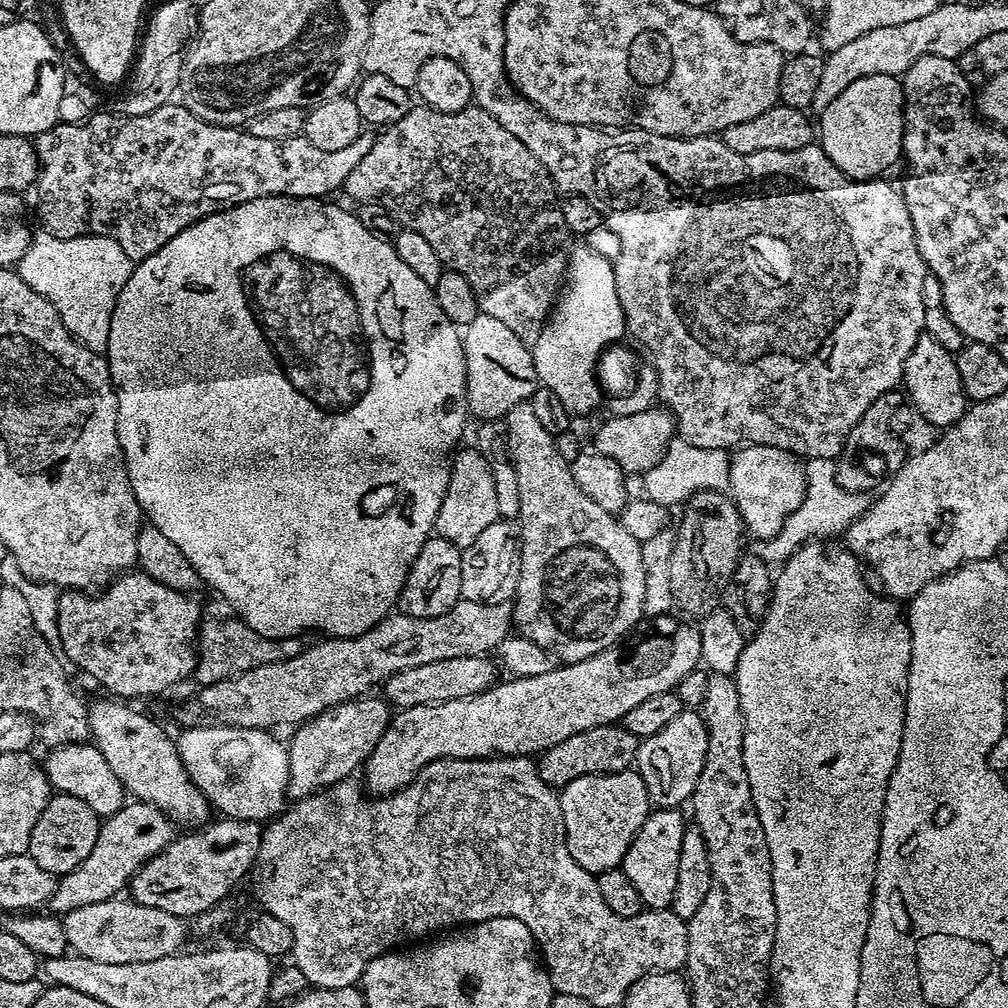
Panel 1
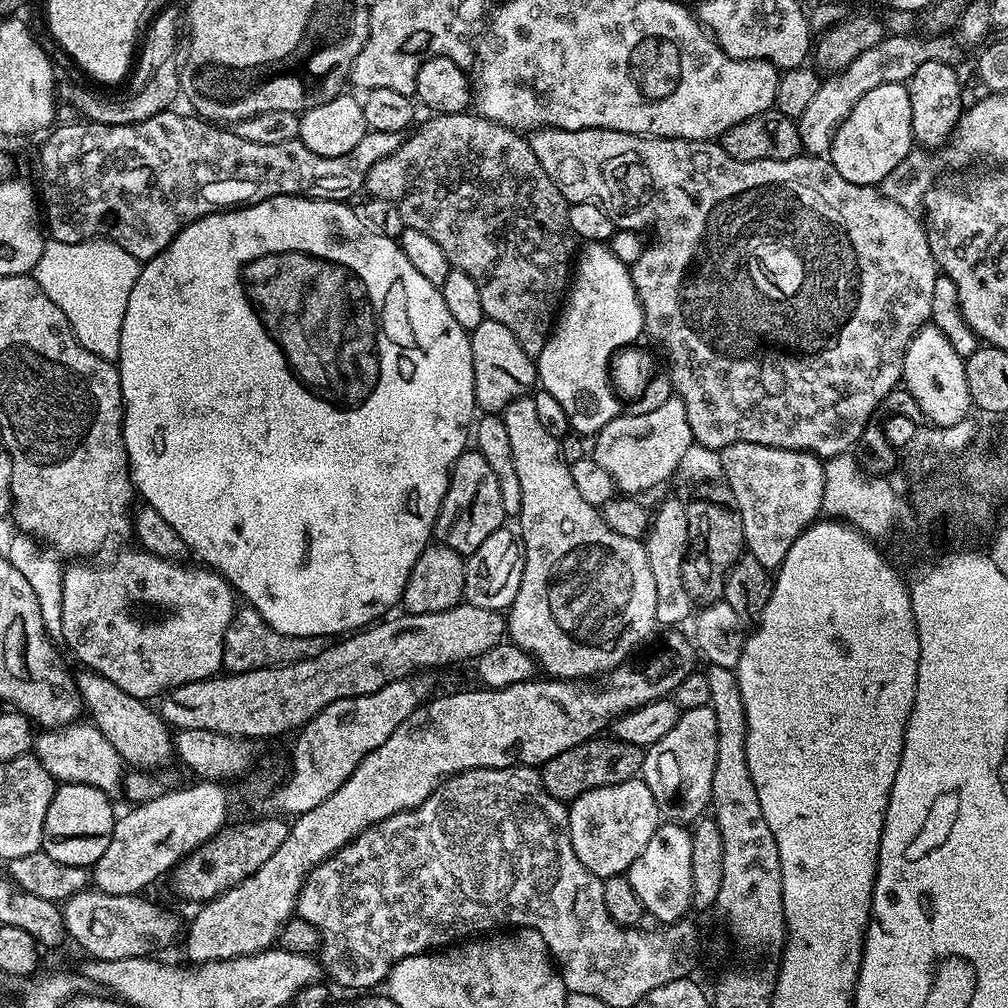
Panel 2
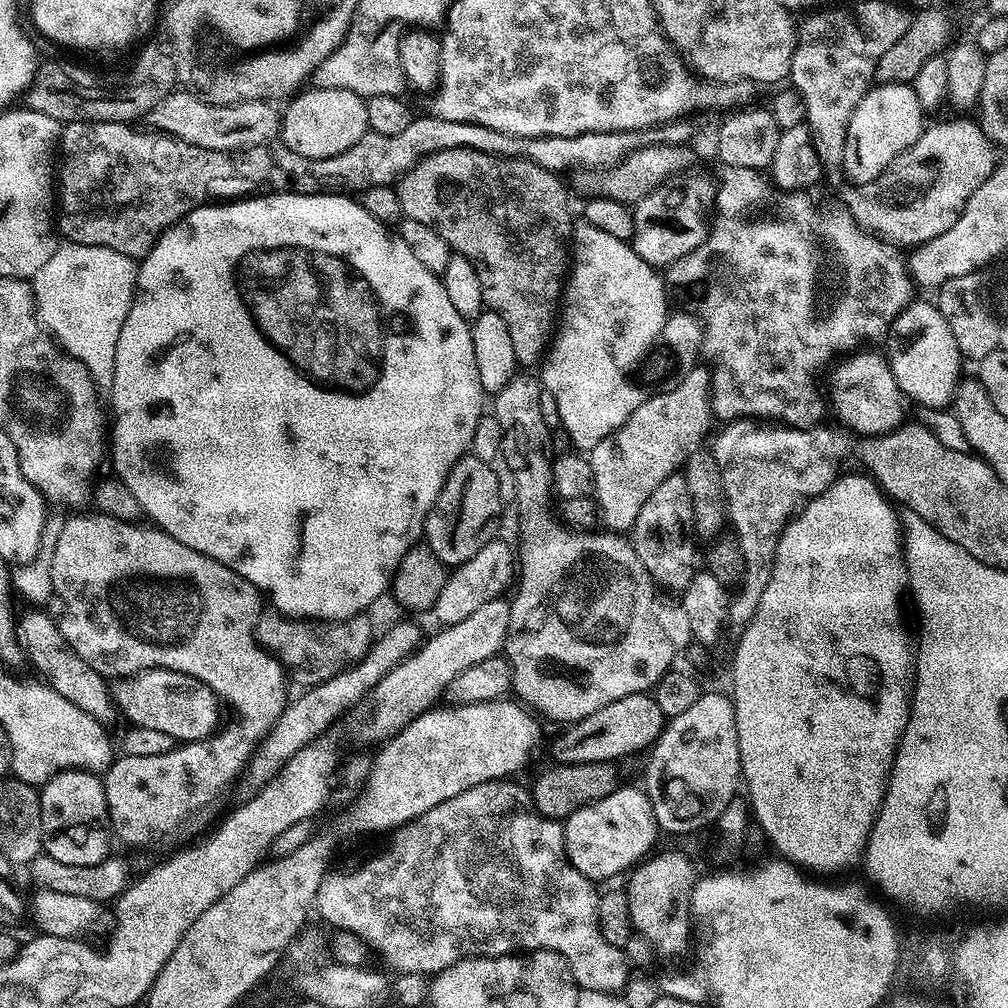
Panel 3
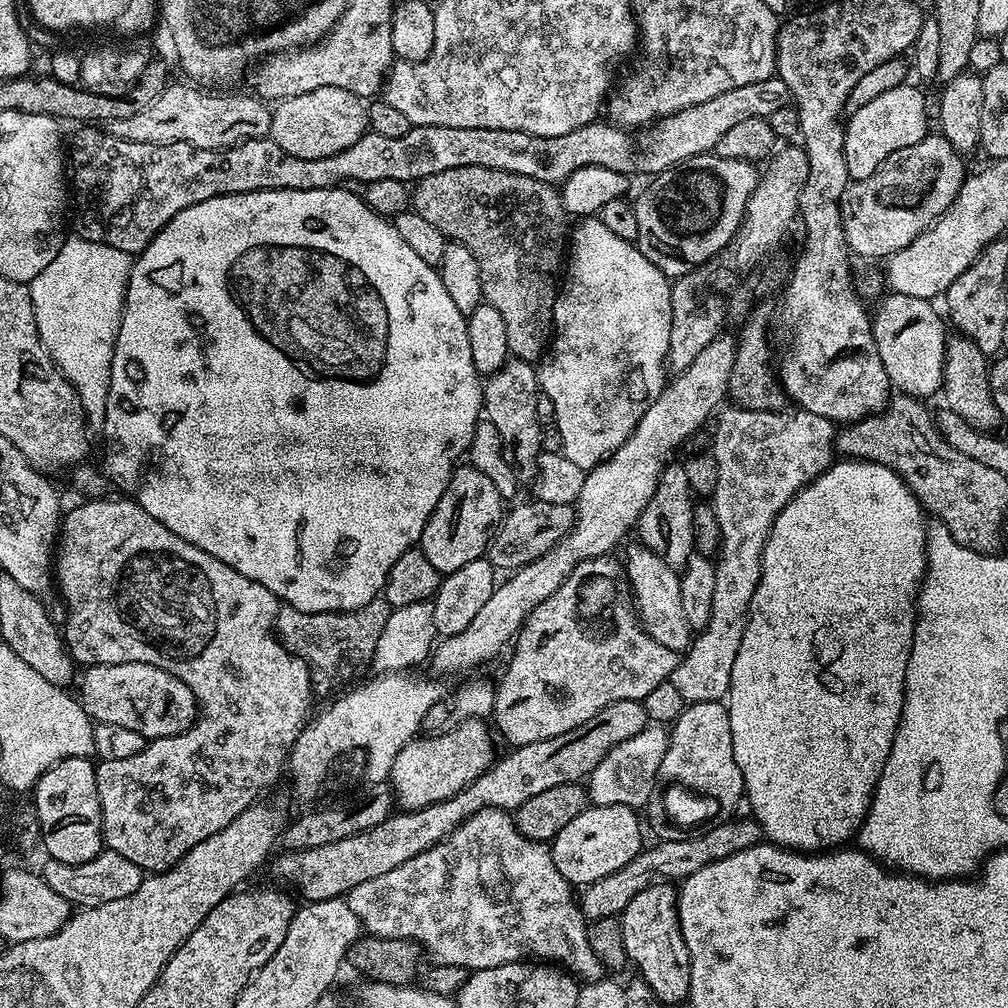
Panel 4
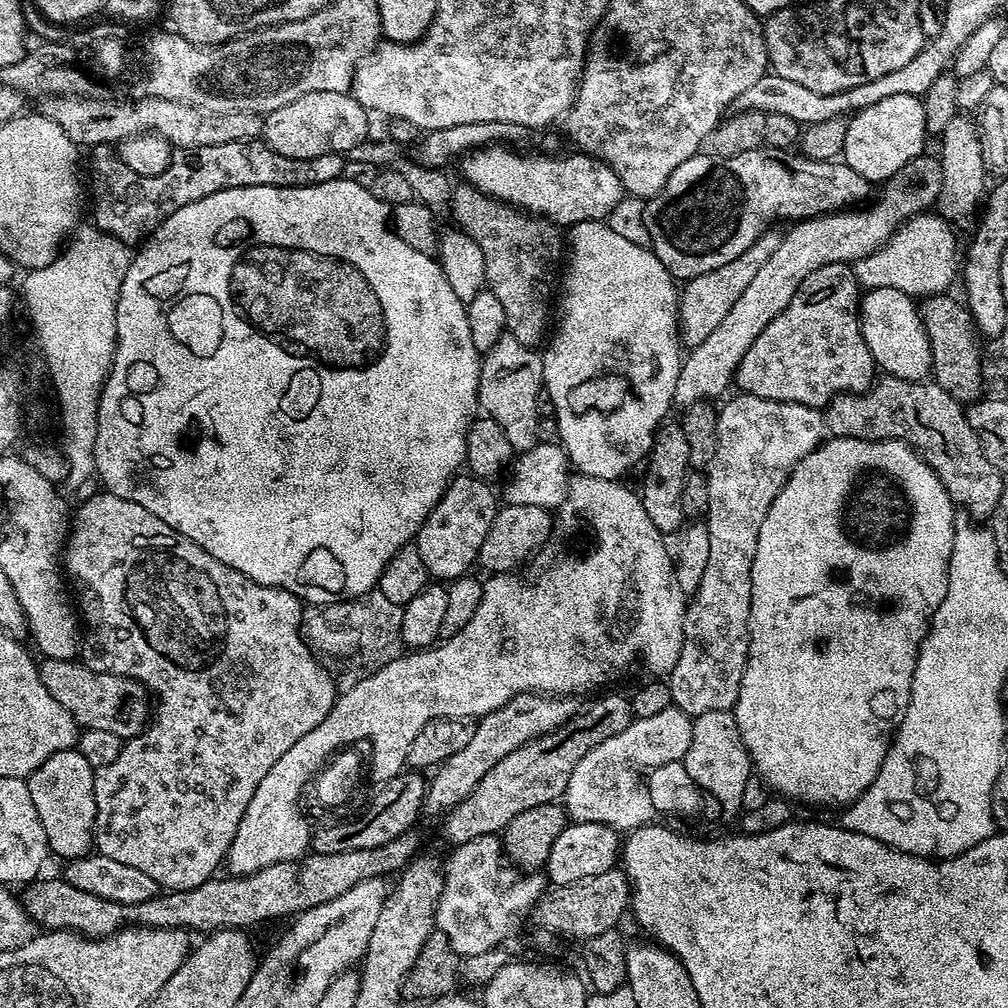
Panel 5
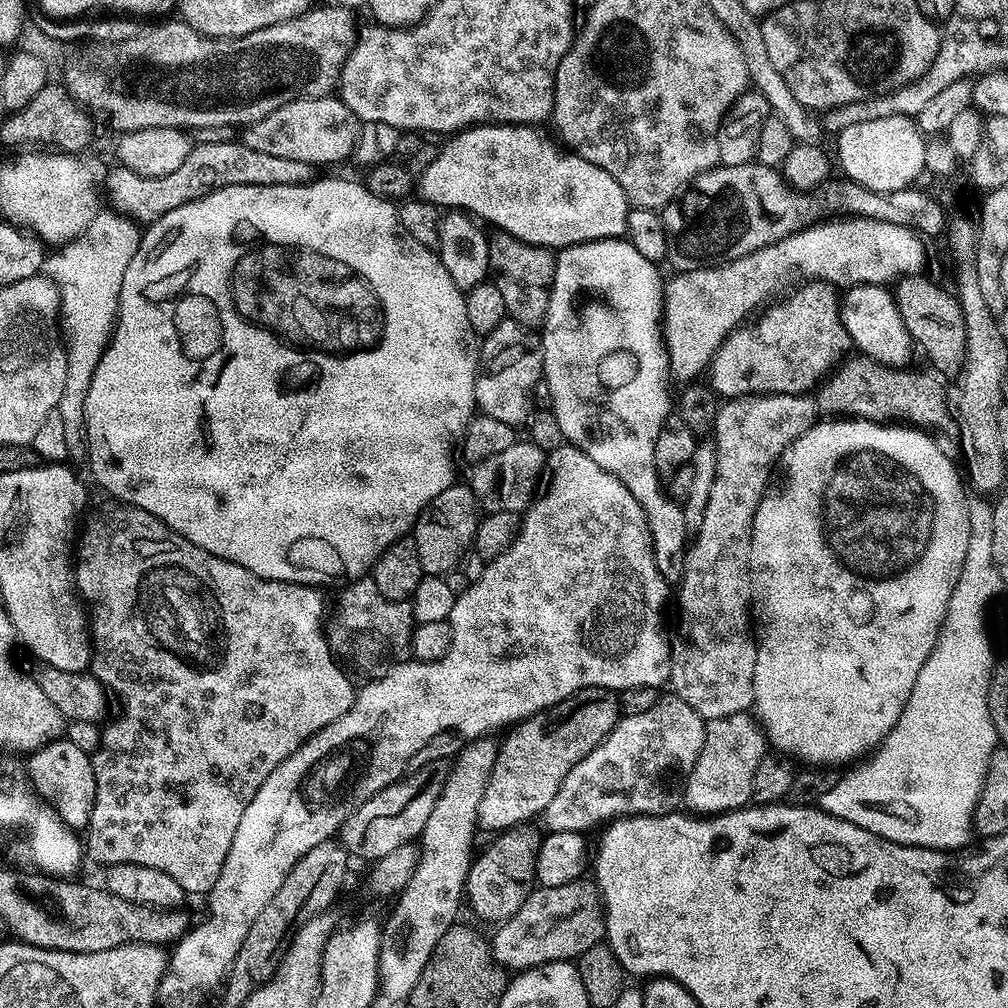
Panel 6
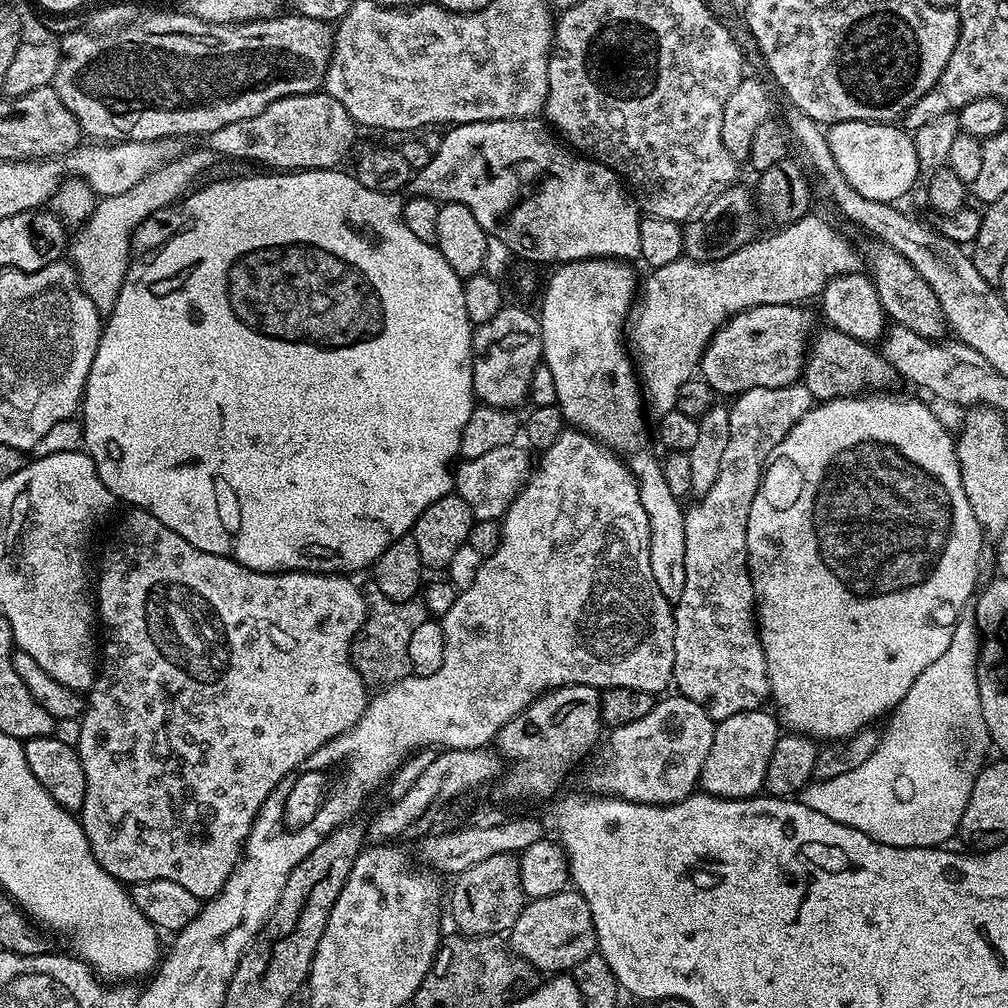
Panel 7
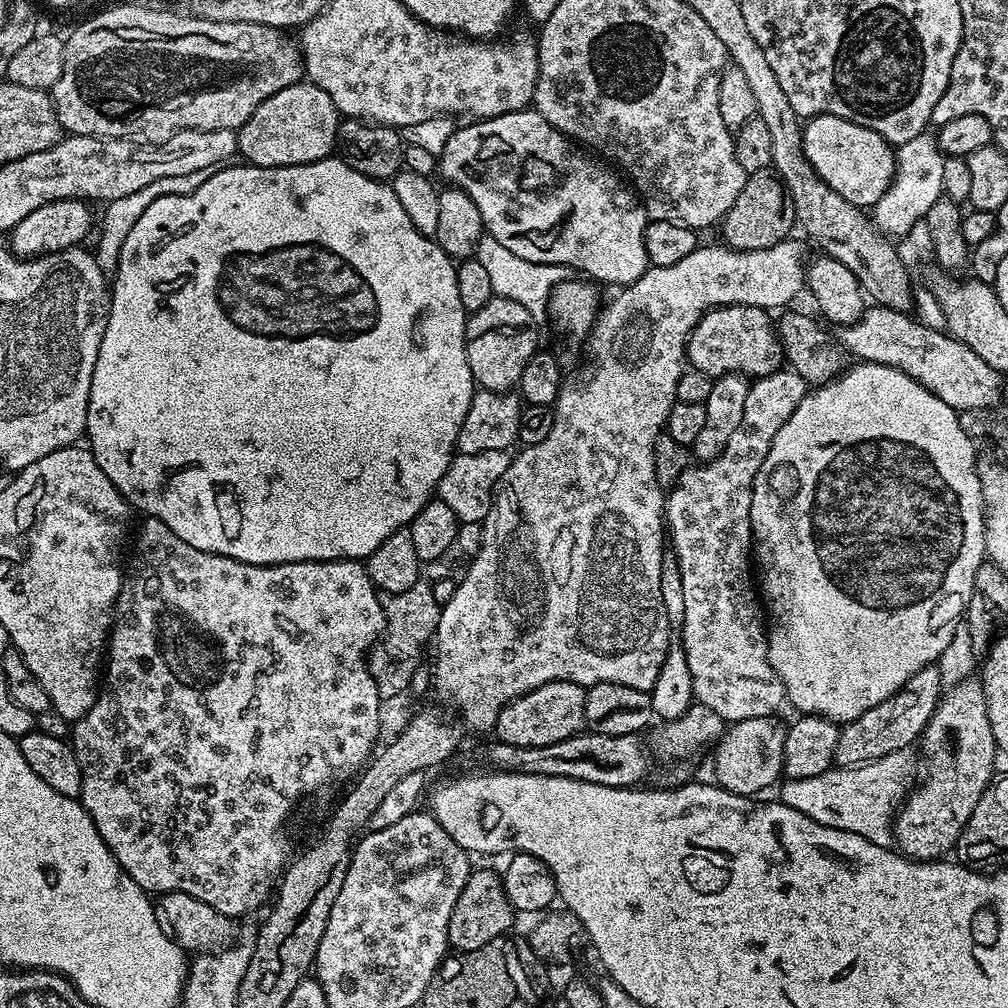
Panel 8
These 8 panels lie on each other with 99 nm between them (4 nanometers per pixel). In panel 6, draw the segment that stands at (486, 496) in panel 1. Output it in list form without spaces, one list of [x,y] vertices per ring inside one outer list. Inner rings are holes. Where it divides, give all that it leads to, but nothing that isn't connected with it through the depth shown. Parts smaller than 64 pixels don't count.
[[[454,482],[449,488],[442,490],[438,498],[434,498],[420,511],[416,527],[410,535],[416,539],[418,558],[422,562],[424,573],[430,576],[444,576],[470,552],[476,539],[476,512],[478,513],[476,495],[467,483],[460,482]]]

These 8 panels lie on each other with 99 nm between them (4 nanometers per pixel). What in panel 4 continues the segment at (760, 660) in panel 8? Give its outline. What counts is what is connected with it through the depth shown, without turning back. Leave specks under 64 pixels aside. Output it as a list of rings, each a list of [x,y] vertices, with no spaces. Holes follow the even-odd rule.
[[[725,407],[719,413],[720,421],[719,416],[715,421],[716,437],[710,444],[710,451],[716,455],[718,462],[718,486],[710,503],[716,510],[718,526],[724,535],[720,551],[714,560],[716,581],[712,617],[705,628],[695,633],[690,647],[683,653],[682,659],[672,672],[672,684],[678,686],[688,704],[711,700],[723,701],[727,697],[730,670],[734,670],[734,658],[738,655],[738,646],[742,646],[742,634],[748,625],[748,609],[752,606],[754,590],[760,581],[764,547],[770,530],[785,506],[834,462],[837,429],[833,421],[803,410],[768,412],[767,409],[731,407]]]

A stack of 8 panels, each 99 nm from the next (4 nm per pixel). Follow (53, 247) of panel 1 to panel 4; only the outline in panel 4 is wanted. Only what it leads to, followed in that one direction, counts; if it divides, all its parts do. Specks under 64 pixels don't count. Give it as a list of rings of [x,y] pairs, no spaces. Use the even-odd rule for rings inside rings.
[[[73,235],[65,239],[64,245],[58,250],[58,258],[54,258],[54,262],[50,262],[50,266],[46,266],[42,274],[30,281],[32,309],[40,341],[52,355],[52,361],[59,366],[61,374],[74,386],[82,402],[84,417],[92,430],[103,429],[106,418],[106,398],[110,394],[114,346],[124,313],[124,297],[128,295],[128,279],[133,263],[133,253],[114,250],[114,246],[90,242]]]

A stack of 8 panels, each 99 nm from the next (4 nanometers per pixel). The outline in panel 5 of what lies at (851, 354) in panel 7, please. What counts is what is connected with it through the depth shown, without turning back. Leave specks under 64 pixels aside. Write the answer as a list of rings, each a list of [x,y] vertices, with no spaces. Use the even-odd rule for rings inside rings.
[[[887,374],[881,375],[879,379],[873,383],[871,388],[865,392],[845,392],[842,396],[835,396],[833,400],[823,409],[824,421],[828,427],[828,432],[833,437],[849,436],[850,438],[858,438],[859,440],[903,440],[911,444],[915,451],[919,452],[924,457],[924,461],[929,464],[934,470],[934,474],[938,474],[938,478],[942,482],[942,486],[952,499],[953,505],[965,508],[972,516],[984,516],[984,518],[991,517],[992,513],[996,511],[998,502],[1002,498],[1002,490],[1006,487],[1005,477],[991,462],[986,458],[986,454],[982,454],[982,446],[978,442],[978,438],[974,434],[974,430],[968,421],[968,413],[965,405],[961,404],[959,400],[955,400],[950,394],[946,394],[946,390],[942,390],[942,386],[938,386],[935,382],[929,382],[927,379],[922,380],[903,380],[897,376],[889,376]]]

